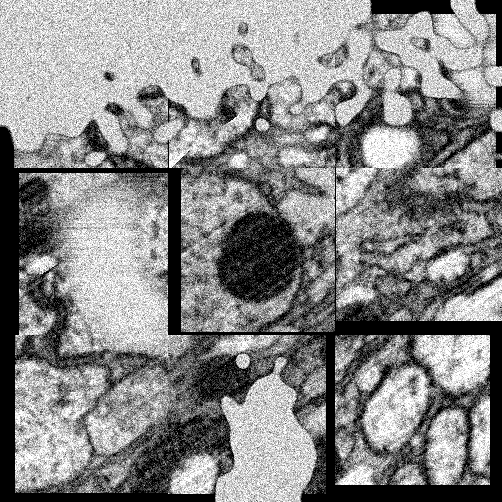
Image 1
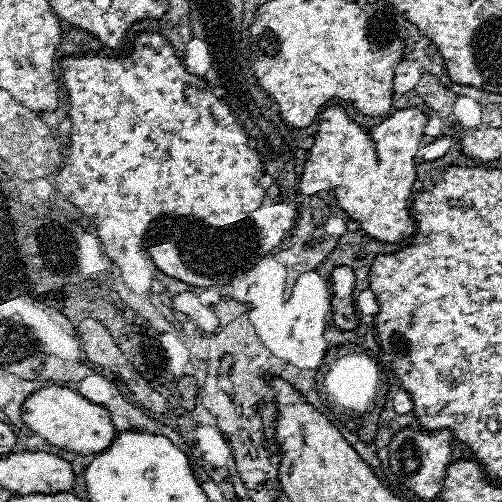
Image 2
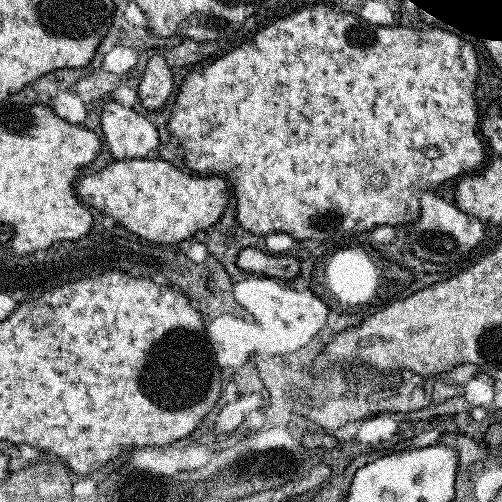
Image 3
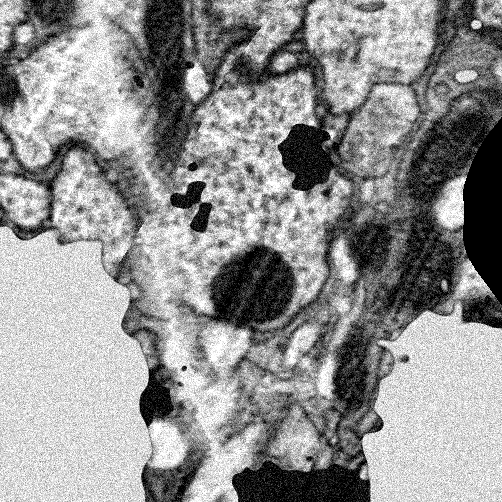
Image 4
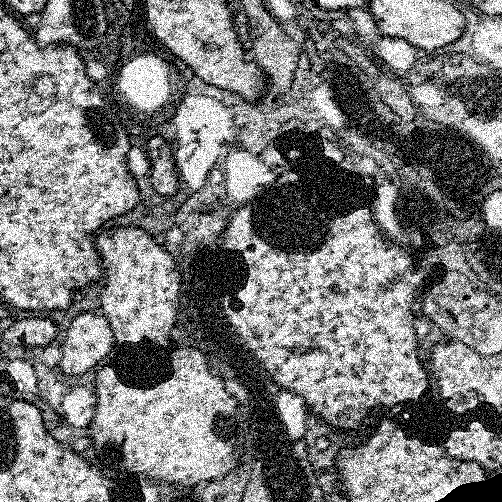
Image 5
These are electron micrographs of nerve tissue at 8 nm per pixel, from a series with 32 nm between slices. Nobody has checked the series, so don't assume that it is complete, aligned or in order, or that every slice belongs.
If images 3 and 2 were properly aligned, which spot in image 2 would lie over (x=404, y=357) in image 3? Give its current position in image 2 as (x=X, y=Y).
(x=289, y=453)

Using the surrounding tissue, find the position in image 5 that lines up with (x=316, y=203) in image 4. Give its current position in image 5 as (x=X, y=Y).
(x=383, y=269)

